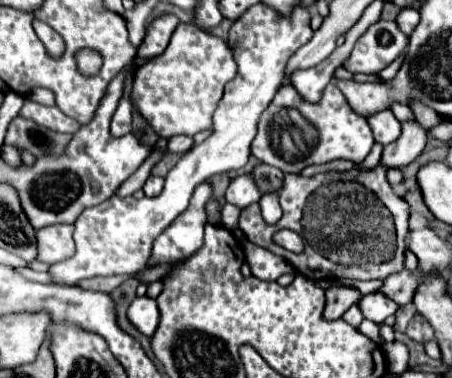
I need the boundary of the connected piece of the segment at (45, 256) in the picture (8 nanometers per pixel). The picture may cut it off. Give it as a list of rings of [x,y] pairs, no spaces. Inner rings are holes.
[[[54,224],[40,228],[36,232],[38,256],[36,260],[56,264],[74,254],[74,240],[72,240],[72,226],[70,224]]]

